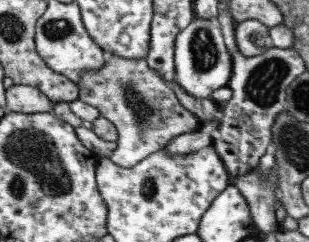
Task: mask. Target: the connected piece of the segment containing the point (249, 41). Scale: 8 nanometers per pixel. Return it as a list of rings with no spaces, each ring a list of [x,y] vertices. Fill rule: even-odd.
[[[254,19],[235,23],[233,30],[235,44],[243,56],[255,56],[271,47],[269,28]]]

